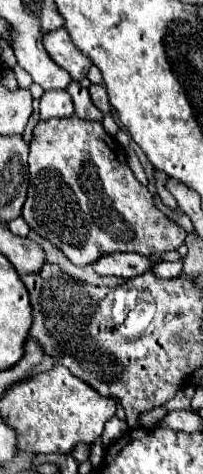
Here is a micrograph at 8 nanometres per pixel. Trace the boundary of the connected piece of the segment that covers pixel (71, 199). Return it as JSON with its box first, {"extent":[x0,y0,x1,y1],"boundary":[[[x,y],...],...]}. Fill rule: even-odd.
{"extent":[22,115,186,267],"boundary":[[[76,115],[38,121],[30,141],[28,168],[28,199],[22,207],[24,221],[40,237],[54,243],[78,267],[92,265],[100,257],[116,251],[134,251],[150,257],[154,253],[178,249],[186,239],[186,231],[154,207],[150,191],[136,181],[128,167],[124,147],[110,137],[98,121],[84,121]]]}

